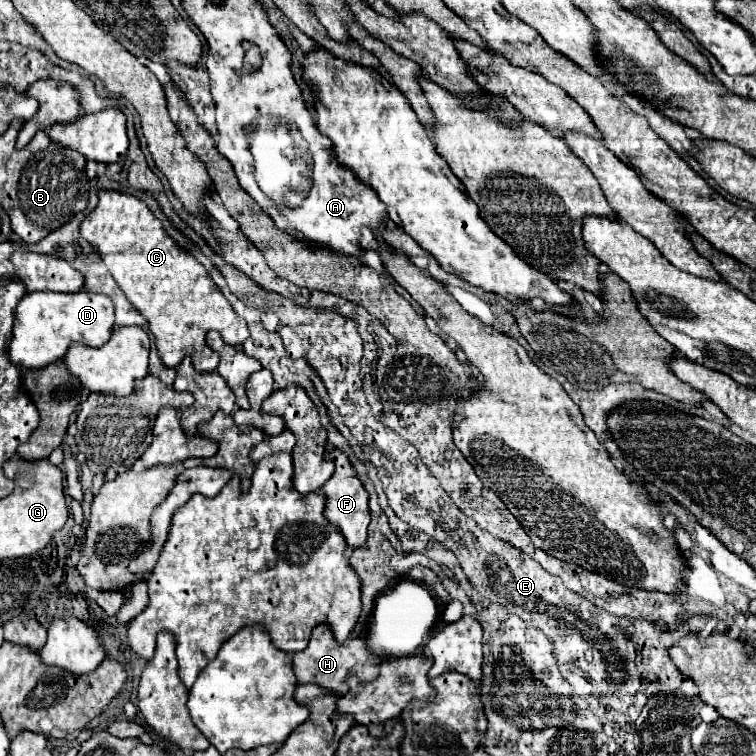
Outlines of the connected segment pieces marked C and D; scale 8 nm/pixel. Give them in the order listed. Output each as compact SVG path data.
M100 191L98 193L98 207L84 217L80 225L80 235L92 245L92 249L102 257L104 265L108 267L110 275L118 283L118 287L124 291L128 301L138 309L140 315L150 325L150 331L156 337L156 349L158 357L166 367L178 367L184 357L192 359L192 367L198 373L208 373L218 367L218 353L214 353L206 345L206 333L210 329L218 331L228 345L242 345L248 337L248 327L242 317L234 313L226 297L218 291L218 287L208 277L206 269L186 251L182 251L162 229L160 221L154 217L154 213L136 197L124 195L118 191Z
M80 289L78 293L26 293L14 311L14 337L10 343L10 361L24 369L42 369L62 359L74 343L102 347L114 327L114 305L100 293Z

